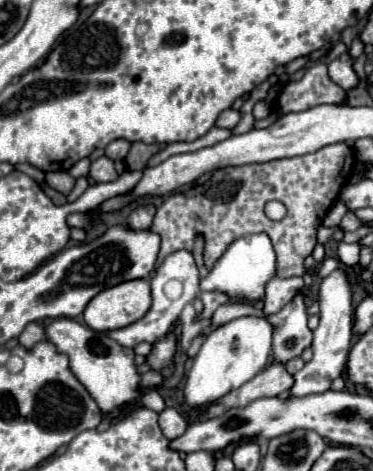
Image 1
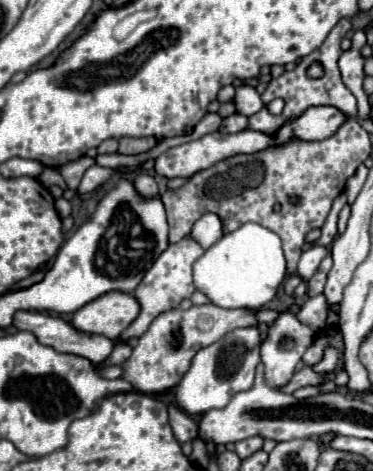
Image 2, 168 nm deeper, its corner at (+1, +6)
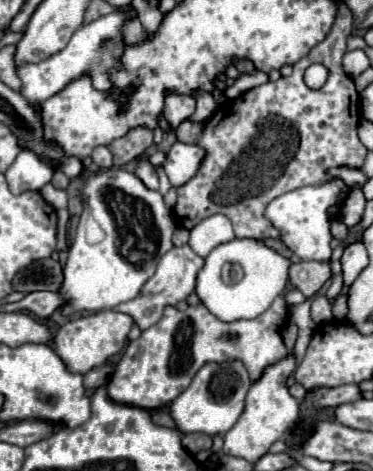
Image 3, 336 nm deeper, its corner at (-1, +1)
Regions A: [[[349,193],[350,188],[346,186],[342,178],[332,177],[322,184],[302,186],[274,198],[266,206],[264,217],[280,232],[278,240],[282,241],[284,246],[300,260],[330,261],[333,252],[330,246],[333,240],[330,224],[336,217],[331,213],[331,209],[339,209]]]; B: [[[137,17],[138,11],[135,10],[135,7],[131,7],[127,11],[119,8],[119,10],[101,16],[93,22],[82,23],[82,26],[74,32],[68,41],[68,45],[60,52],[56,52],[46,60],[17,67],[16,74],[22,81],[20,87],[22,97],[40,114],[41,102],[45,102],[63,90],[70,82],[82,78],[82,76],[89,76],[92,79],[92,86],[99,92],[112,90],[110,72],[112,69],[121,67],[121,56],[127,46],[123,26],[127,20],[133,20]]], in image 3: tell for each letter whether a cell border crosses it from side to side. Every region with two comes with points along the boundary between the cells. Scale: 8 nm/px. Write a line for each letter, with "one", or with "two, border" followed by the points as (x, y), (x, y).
A: one
B: one

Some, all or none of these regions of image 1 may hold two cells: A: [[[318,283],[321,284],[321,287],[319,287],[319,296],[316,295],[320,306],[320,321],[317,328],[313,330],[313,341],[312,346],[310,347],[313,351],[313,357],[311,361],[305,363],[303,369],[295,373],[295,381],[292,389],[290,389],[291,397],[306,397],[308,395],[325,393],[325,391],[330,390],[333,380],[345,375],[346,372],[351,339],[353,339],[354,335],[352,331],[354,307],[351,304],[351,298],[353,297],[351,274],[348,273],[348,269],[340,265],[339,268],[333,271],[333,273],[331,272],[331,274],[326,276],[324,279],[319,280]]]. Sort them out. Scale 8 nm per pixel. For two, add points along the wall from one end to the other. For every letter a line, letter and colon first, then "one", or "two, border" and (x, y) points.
A: one

